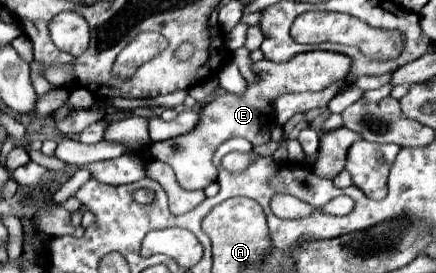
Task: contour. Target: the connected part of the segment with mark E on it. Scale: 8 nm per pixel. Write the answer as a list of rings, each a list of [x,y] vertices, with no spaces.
[[[307,51],[295,55],[287,63],[273,63],[261,59],[253,63],[251,69],[255,71],[257,81],[247,81],[247,89],[243,95],[233,95],[227,91],[215,95],[209,103],[205,103],[197,111],[199,123],[193,131],[167,141],[157,141],[149,147],[149,153],[155,159],[167,163],[175,171],[175,177],[183,189],[205,189],[207,185],[217,181],[217,167],[213,165],[213,153],[223,141],[231,137],[243,137],[253,147],[267,143],[271,139],[271,129],[277,123],[273,107],[277,97],[299,91],[323,91],[333,83],[343,81],[351,71],[351,57],[333,51]]]

